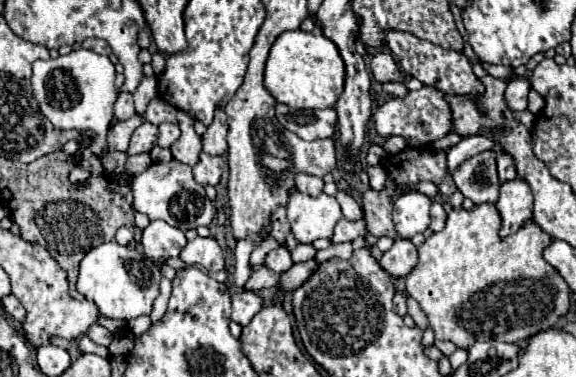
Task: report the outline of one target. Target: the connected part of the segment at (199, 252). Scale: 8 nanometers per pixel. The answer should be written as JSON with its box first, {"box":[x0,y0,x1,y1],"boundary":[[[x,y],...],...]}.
{"box":[180,237,224,271],"boundary":[[[196,237],[188,241],[188,245],[182,249],[180,259],[192,267],[198,265],[206,271],[220,271],[224,269],[224,255],[220,245],[212,237]]]}

